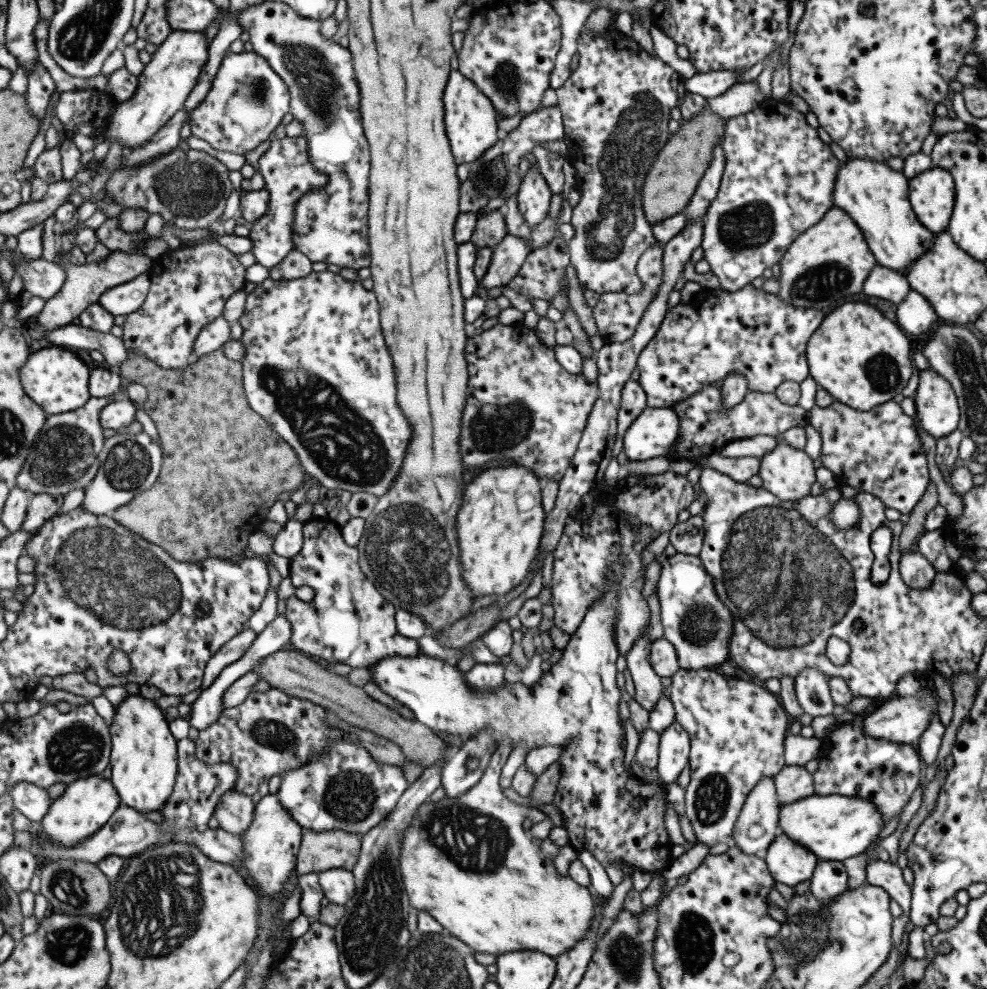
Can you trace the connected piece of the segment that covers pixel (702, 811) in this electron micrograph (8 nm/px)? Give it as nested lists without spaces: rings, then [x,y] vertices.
[[[680,667],[671,681],[670,700],[675,710],[675,720],[686,729],[691,742],[691,779],[685,789],[685,815],[690,819],[697,842],[707,844],[710,848],[733,833],[746,797],[757,786],[757,782],[773,777],[782,770],[785,765],[783,744],[792,718],[778,696],[755,680],[738,680],[717,673],[713,668],[686,670]]]

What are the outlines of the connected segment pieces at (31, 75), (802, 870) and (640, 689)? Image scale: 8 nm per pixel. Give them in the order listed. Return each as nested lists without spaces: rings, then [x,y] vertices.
[[[40,62],[27,72],[26,78],[28,79],[25,93],[27,105],[37,119],[43,120],[50,96],[55,92],[55,82],[48,69]]]
[[[782,830],[770,843],[764,859],[775,882],[791,888],[810,880],[819,861],[819,858],[810,852],[810,849],[795,843]]]
[[[643,634],[626,656],[627,668],[635,685],[633,699],[648,712],[656,706],[655,702],[663,696],[665,689],[661,678],[650,664],[650,649],[651,642]]]

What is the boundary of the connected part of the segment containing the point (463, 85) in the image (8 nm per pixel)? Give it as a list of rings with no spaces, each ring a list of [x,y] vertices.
[[[456,67],[451,71],[444,89],[443,109],[445,131],[457,165],[479,160],[499,139],[500,117],[495,106],[474,81],[466,78]]]

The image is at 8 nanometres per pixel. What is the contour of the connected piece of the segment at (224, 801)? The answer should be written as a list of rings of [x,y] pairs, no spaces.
[[[230,789],[215,806],[214,816],[220,829],[242,837],[251,825],[255,806],[251,796]]]

